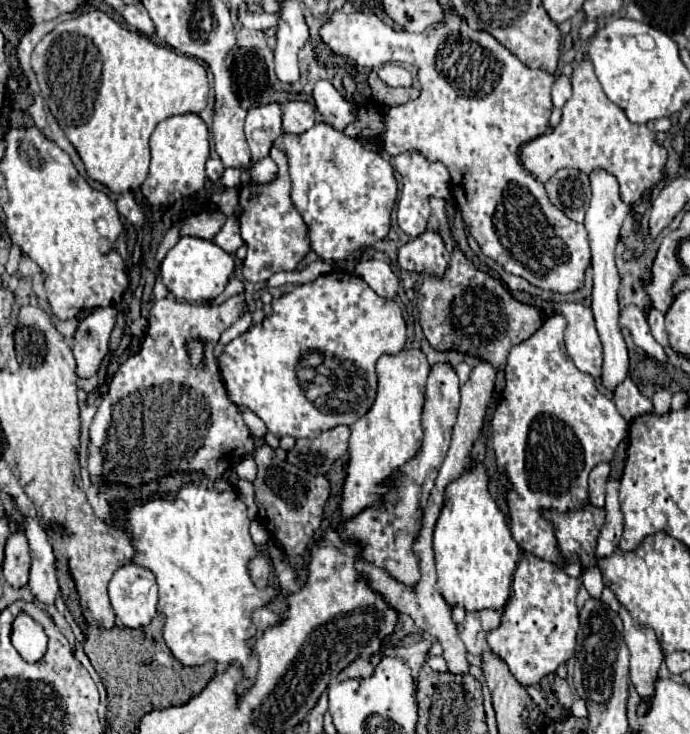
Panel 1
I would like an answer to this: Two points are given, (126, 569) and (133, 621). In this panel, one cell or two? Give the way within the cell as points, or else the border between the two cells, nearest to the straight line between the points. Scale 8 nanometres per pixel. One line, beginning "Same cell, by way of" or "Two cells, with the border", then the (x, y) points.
Same cell, by way of (114, 596)

